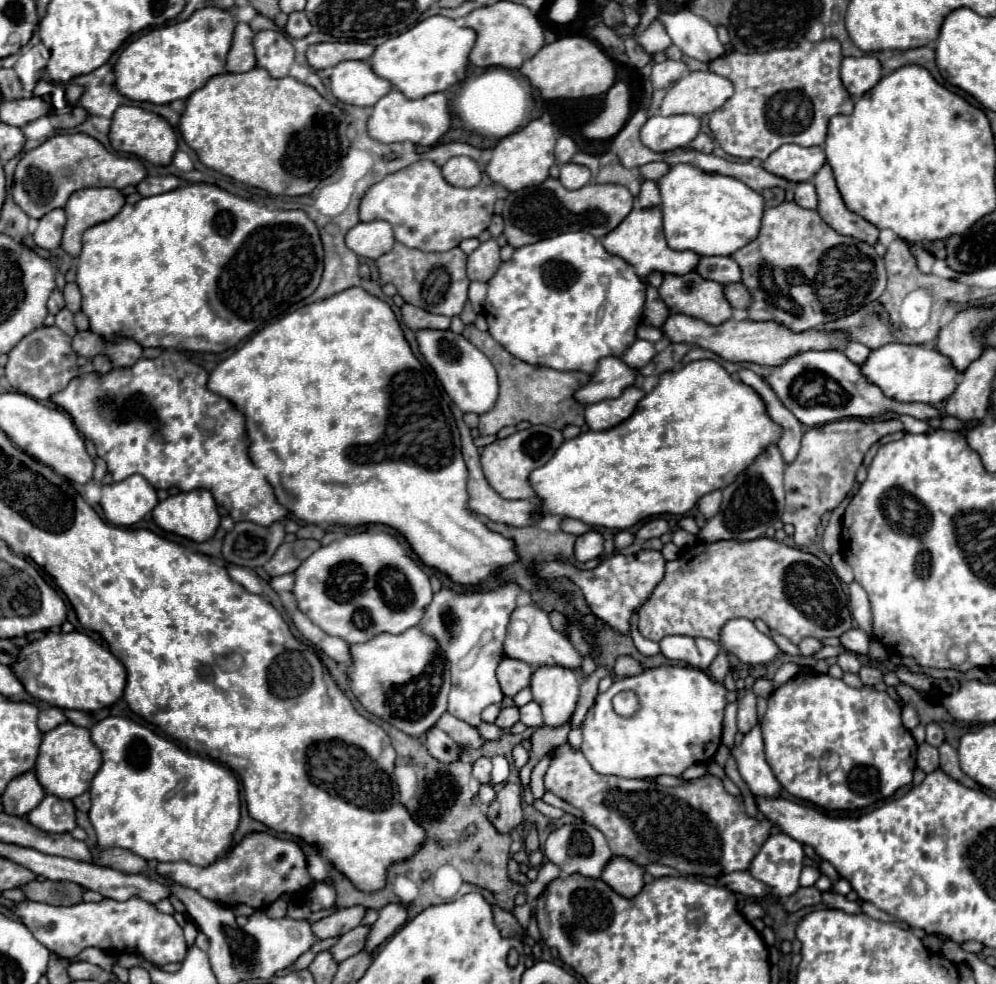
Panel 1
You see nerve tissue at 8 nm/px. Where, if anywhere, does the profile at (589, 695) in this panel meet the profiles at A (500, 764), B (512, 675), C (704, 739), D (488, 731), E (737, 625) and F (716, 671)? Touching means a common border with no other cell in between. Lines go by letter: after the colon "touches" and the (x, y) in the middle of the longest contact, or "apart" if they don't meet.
A: apart
B: apart
C: touches (589, 708)
D: apart
E: apart
F: apart

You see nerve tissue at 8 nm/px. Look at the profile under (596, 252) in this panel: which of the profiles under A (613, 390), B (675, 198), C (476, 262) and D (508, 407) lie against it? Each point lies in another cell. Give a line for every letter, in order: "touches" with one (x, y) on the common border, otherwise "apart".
A: touches (602, 358)
B: apart
C: touches (496, 271)
D: touches (531, 363)

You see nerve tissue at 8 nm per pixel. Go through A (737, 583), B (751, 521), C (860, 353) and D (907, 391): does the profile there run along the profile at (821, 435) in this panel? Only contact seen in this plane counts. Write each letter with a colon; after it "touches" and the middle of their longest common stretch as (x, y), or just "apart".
A: touches (800, 548)
B: touches (784, 491)
C: apart
D: apart

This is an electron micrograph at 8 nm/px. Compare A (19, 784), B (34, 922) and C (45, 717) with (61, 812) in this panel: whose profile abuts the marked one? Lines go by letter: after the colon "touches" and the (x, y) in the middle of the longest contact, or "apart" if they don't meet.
A: touches (36, 806)
B: apart
C: apart

